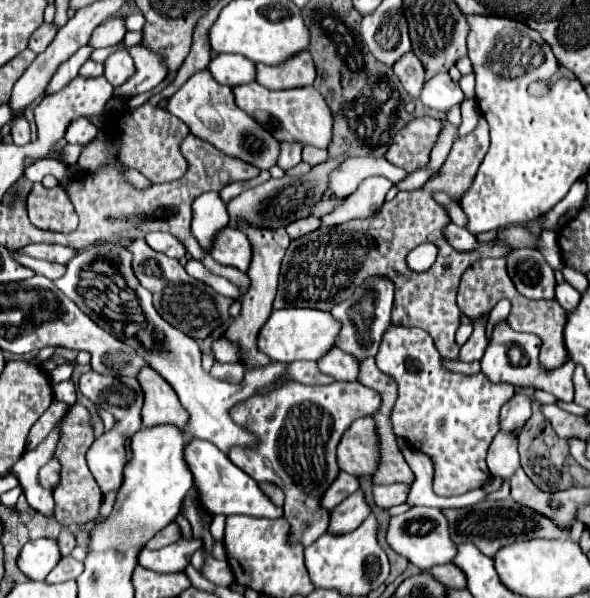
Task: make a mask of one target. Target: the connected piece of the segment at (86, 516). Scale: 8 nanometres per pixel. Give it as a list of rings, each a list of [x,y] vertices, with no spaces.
[[[74,404],[60,424],[60,438],[57,443],[54,456],[58,458],[62,466],[62,478],[58,486],[54,488],[54,500],[56,500],[56,520],[62,526],[72,524],[88,524],[96,522],[100,518],[100,504],[102,504],[102,492],[92,478],[86,463],[86,453],[94,442],[94,432],[91,427],[91,416],[88,410]]]

